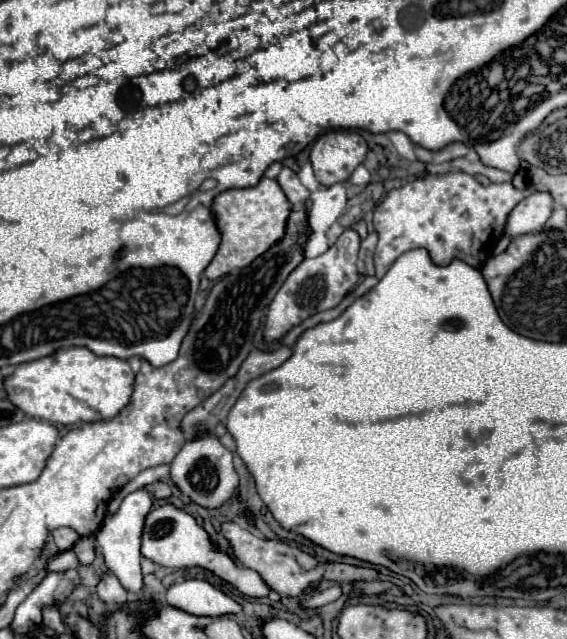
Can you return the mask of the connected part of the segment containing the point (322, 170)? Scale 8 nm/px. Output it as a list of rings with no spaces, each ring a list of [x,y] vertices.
[[[328,131],[316,139],[310,149],[310,163],[320,185],[330,187],[346,181],[364,161],[366,141],[352,131]]]

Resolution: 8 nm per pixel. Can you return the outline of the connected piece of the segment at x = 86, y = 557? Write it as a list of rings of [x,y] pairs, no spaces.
[[[82,537],[80,541],[74,543],[74,551],[78,553],[80,561],[82,563],[92,563],[94,561],[94,555],[96,555],[96,541],[90,537]]]

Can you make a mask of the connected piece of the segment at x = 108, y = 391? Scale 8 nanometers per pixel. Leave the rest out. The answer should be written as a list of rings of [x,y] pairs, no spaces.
[[[60,349],[52,357],[42,357],[30,363],[18,365],[18,369],[4,379],[4,387],[8,391],[8,399],[22,409],[28,417],[38,417],[48,423],[76,425],[76,423],[92,423],[92,421],[110,421],[116,417],[124,405],[128,405],[132,389],[134,389],[134,373],[126,361],[118,357],[100,357],[90,349]]]

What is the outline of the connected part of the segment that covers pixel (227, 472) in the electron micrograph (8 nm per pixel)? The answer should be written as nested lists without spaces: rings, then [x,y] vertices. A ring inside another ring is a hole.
[[[208,431],[188,439],[182,445],[180,453],[170,463],[170,477],[186,497],[202,507],[220,507],[222,503],[230,501],[238,487],[238,475],[232,467],[232,453]]]

